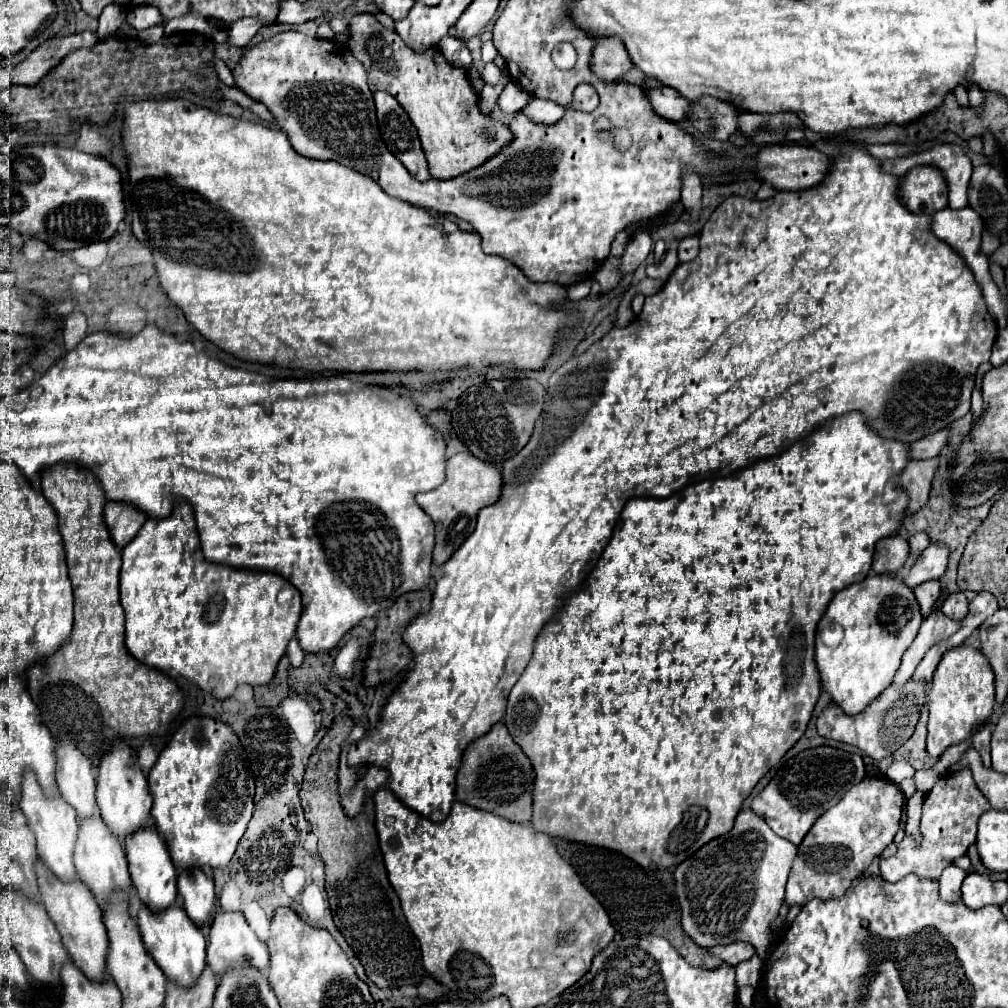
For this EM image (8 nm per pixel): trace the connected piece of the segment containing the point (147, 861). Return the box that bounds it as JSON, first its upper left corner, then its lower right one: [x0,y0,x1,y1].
[126,827,178,913]

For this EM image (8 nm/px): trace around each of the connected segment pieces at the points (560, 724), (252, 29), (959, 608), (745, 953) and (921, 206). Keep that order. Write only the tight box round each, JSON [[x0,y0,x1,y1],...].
[[504,411,910,867],[228,19,262,47],[942,591,968,619],[708,943,754,965],[900,165,948,217]]

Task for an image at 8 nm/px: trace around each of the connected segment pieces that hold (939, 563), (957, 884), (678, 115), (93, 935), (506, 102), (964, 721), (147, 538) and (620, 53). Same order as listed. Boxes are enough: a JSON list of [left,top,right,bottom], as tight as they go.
[[902,545,948,589],[940,867,968,903],[646,87,690,123],[40,867,108,983],[498,83,532,113],[928,645,994,759],[119,501,302,699],[590,39,632,83]]

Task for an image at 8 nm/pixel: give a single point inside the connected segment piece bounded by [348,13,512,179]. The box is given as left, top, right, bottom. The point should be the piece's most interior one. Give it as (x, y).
(456, 137)

